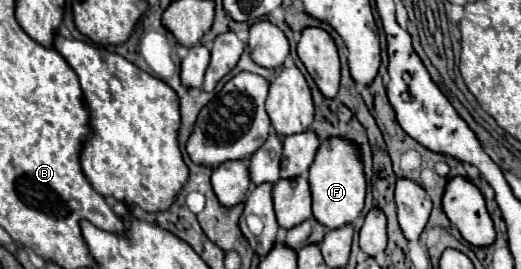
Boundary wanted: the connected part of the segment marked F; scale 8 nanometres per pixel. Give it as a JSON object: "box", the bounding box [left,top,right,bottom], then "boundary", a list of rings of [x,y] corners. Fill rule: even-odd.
{"box":[309,138,365,230],"boundary":[[[329,138],[321,142],[317,156],[309,168],[309,188],[313,198],[313,218],[327,230],[337,230],[345,224],[351,224],[363,210],[365,202],[365,174],[359,162],[359,154],[339,142],[339,138]]]}

